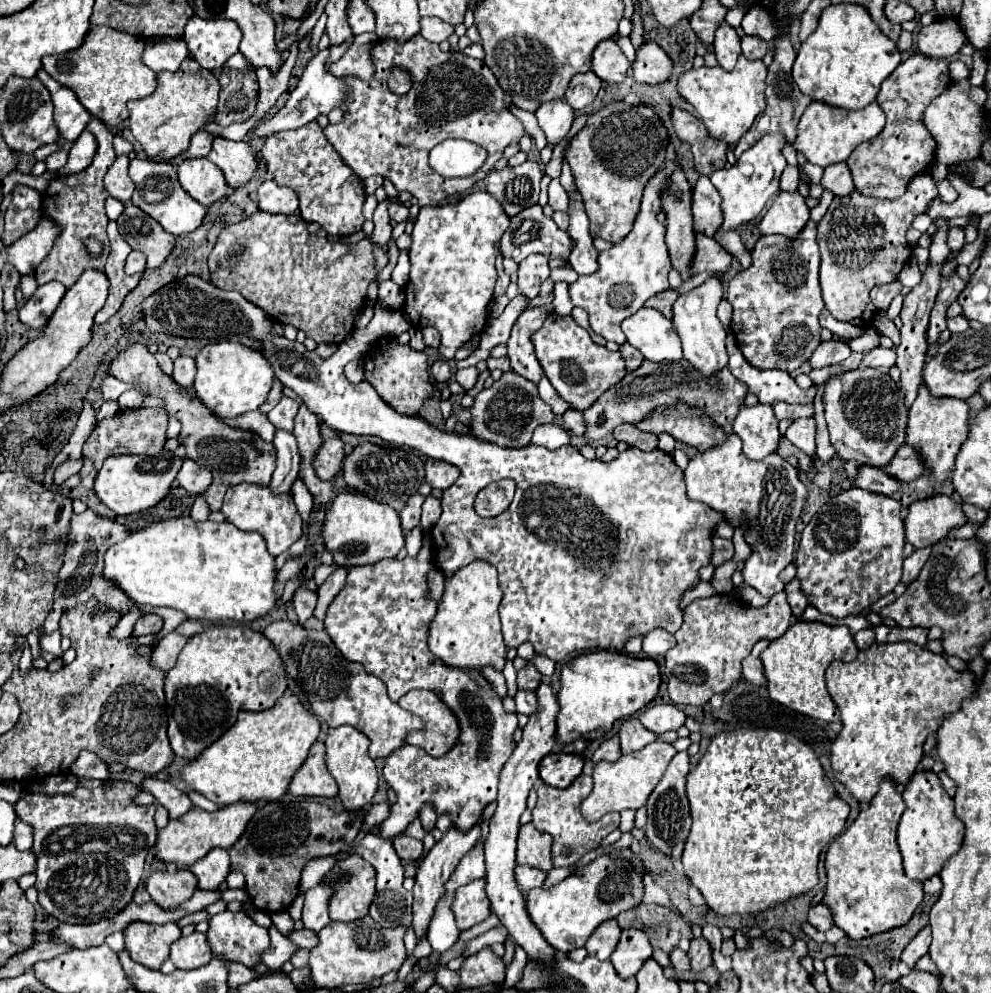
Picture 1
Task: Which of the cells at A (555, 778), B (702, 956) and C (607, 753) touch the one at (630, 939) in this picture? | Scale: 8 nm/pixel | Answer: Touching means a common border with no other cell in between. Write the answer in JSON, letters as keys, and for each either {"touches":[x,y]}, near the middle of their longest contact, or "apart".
{"A":"apart","B":"apart","C":"apart"}

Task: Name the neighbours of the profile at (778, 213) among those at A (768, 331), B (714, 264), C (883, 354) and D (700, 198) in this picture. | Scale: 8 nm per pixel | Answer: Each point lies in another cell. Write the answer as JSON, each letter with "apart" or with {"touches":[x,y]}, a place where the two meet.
{"A":{"touches":[787,237]},"B":"apart","C":"apart","D":"apart"}

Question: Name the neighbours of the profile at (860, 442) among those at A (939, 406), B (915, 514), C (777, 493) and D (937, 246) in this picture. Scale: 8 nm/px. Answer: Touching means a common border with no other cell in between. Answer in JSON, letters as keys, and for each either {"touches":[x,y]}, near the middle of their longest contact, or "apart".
{"A":{"touches":[905,425]},"B":"apart","C":"apart","D":{"touches":[904,396]}}

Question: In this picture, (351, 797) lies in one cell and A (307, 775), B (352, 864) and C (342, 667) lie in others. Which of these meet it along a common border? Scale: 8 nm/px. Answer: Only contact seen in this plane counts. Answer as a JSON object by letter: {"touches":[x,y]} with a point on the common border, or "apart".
{"A":{"touches":[328,768]},"B":"apart","C":{"touches":[357,730]}}

